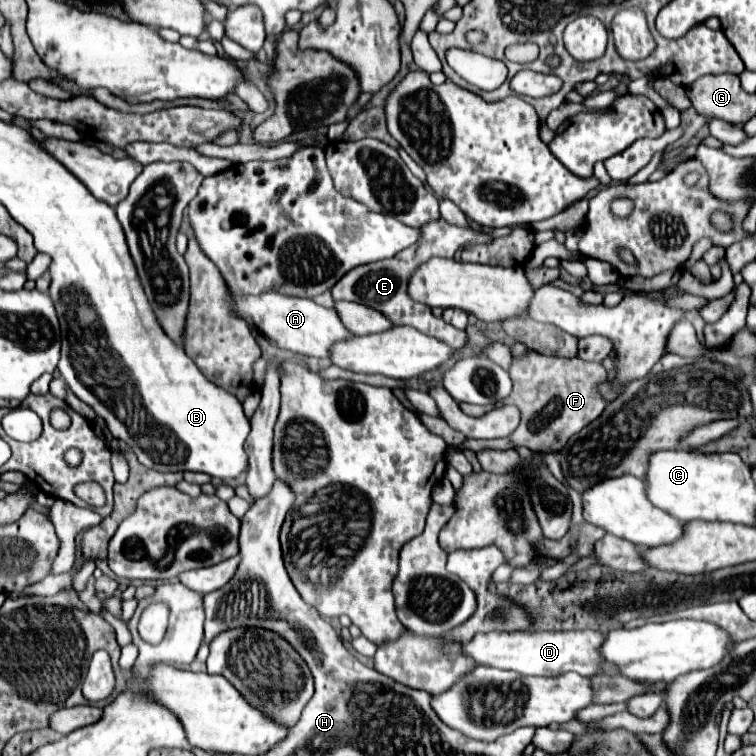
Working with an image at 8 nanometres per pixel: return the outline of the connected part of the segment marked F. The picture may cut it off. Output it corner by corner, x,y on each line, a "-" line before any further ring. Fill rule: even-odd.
526,350
524,356
512,356
510,378
514,382
512,394
506,404
514,404
520,410
520,424
508,438
496,440
464,440
454,446
456,450
482,450
482,448
512,448
526,446
530,450
560,450
570,436
580,432
592,420
600,416
606,402
598,396
598,384
606,380
602,364
586,362
580,356
562,358
546,356
536,350

